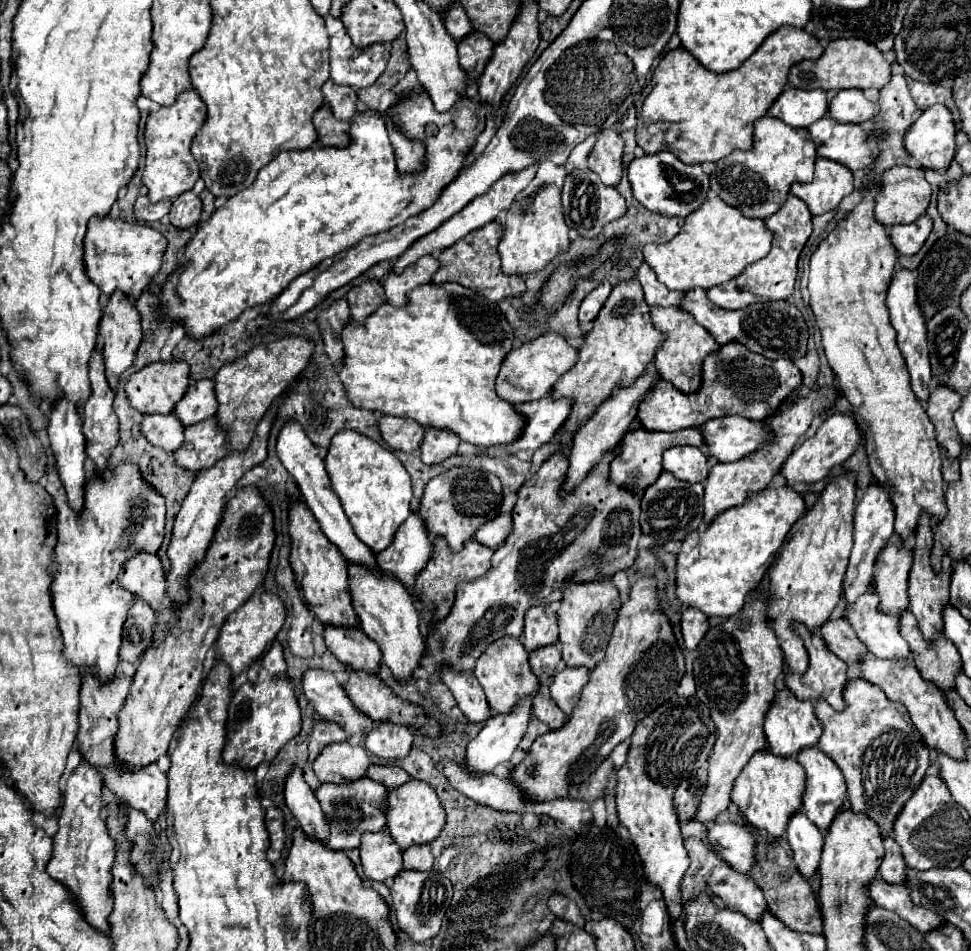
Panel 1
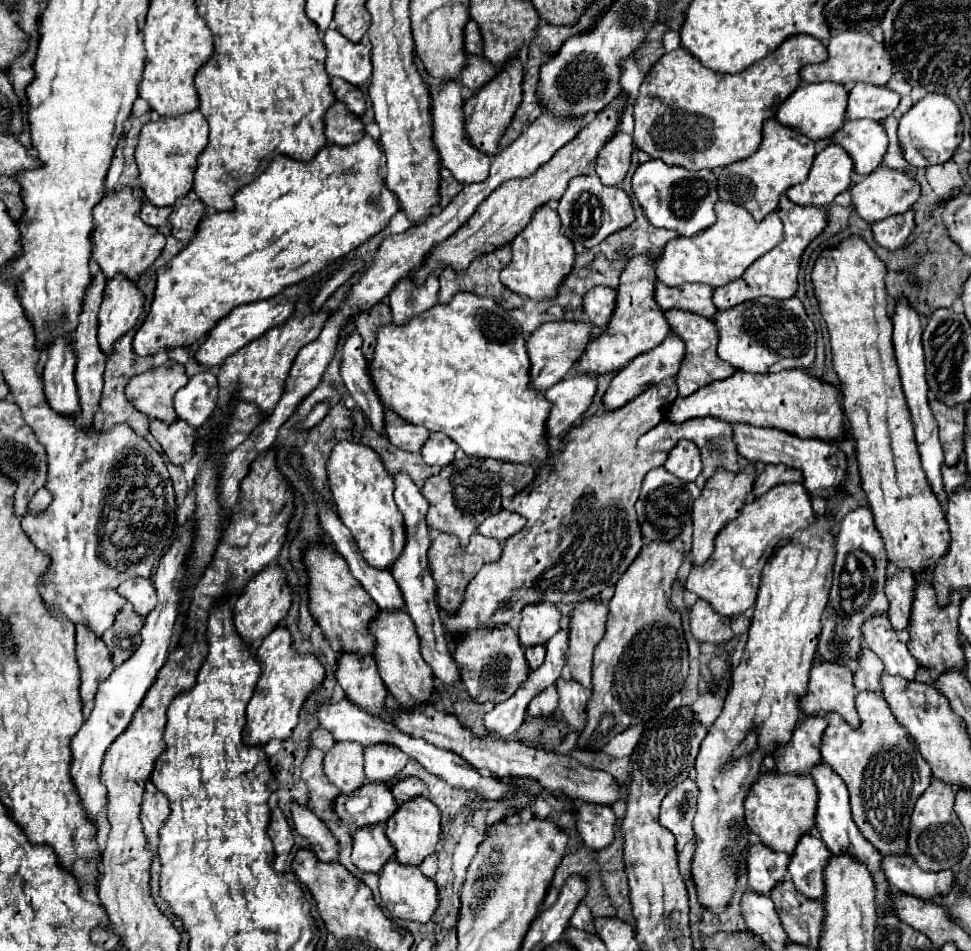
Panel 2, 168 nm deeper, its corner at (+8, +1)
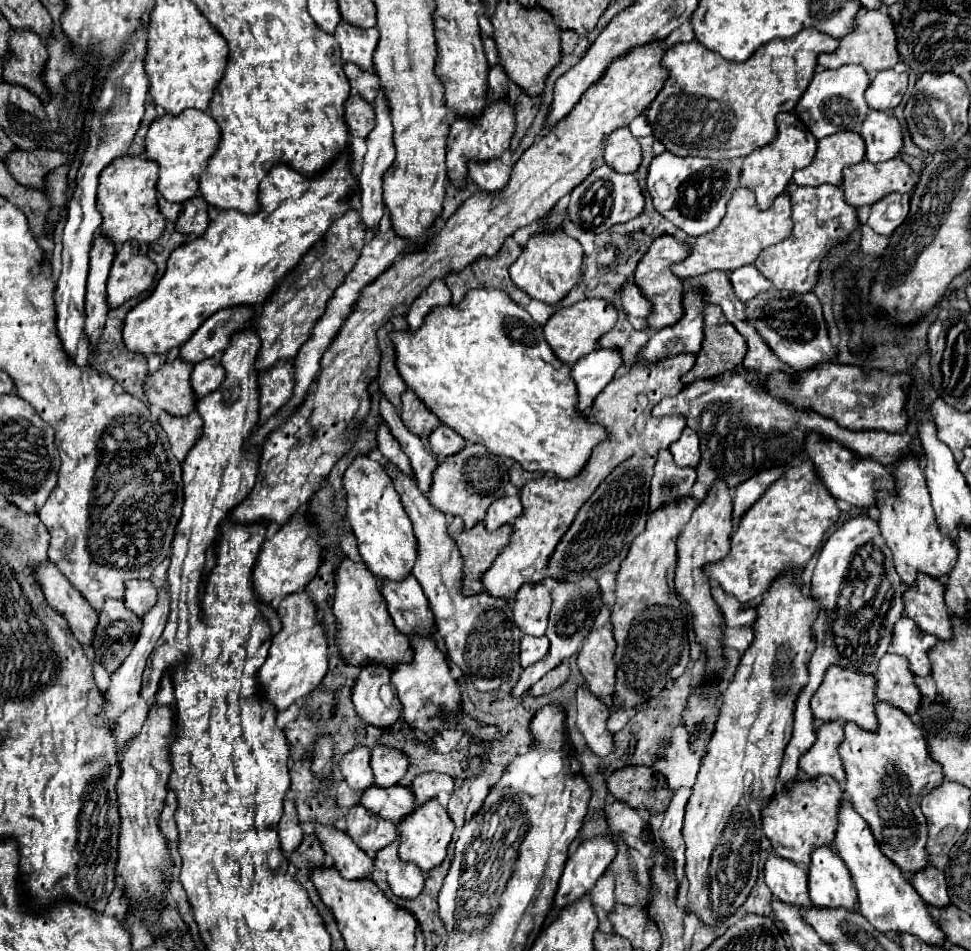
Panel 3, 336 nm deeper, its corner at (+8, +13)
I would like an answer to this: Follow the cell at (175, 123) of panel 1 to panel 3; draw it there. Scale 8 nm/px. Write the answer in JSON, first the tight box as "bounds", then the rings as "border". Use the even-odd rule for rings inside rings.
{"bounds":[145,109,219,203],"border":[[[185,109],[179,115],[163,115],[149,125],[145,137],[145,159],[155,161],[159,165],[157,191],[167,201],[183,203],[187,197],[191,199],[193,195],[197,195],[199,175],[211,153],[215,153],[219,135],[219,125],[211,119],[207,111],[199,109]]]}

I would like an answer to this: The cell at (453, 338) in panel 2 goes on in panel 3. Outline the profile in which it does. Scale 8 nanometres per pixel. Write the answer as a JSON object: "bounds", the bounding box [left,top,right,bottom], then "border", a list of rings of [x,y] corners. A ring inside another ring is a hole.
{"bounds":[389,289,607,479],"border":[[[471,289],[465,295],[465,299],[457,305],[451,303],[451,305],[445,305],[445,307],[433,307],[427,313],[423,325],[417,331],[411,331],[411,329],[407,329],[407,331],[389,331],[389,335],[391,335],[389,339],[393,343],[393,349],[395,349],[395,365],[397,365],[397,371],[399,371],[401,379],[407,383],[407,389],[411,389],[417,395],[417,399],[431,413],[435,413],[441,419],[441,423],[455,429],[469,443],[481,443],[489,451],[495,451],[495,455],[515,459],[527,471],[541,471],[541,473],[547,473],[547,475],[555,475],[559,479],[571,479],[583,469],[583,465],[587,463],[587,459],[591,455],[591,449],[607,437],[603,427],[587,423],[587,419],[577,413],[577,407],[575,407],[577,391],[575,391],[575,383],[569,375],[571,369],[567,365],[561,365],[559,359],[555,359],[553,351],[547,347],[547,341],[543,339],[541,325],[537,325],[523,307],[513,303],[511,297],[505,291],[499,291],[499,289]]]}

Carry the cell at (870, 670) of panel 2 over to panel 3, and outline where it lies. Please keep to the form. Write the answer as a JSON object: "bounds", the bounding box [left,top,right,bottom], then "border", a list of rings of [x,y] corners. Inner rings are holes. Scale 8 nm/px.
{"bounds":[875,653,921,715],"border":[[[885,653],[877,665],[875,681],[877,701],[891,703],[909,715],[917,711],[921,693],[913,681],[913,673],[907,667],[907,659],[893,653]]]}

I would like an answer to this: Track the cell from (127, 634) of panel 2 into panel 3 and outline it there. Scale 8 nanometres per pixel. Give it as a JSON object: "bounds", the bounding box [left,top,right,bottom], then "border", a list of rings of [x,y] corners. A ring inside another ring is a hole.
{"bounds":[93,599,141,673],"border":[[[107,599],[99,611],[99,625],[93,639],[95,659],[111,673],[131,653],[141,631],[141,619],[123,601]]]}

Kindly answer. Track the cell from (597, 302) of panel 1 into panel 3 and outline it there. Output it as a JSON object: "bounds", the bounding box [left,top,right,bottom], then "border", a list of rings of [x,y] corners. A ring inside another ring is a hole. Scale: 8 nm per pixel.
{"bounds":[617,281,651,329],"border":[[[627,281],[623,283],[621,289],[617,289],[617,295],[621,299],[621,305],[623,305],[623,311],[627,313],[627,319],[629,323],[635,327],[635,329],[647,329],[647,323],[645,323],[645,317],[651,309],[649,301],[641,295],[641,291],[637,291],[635,283],[633,281]]]}

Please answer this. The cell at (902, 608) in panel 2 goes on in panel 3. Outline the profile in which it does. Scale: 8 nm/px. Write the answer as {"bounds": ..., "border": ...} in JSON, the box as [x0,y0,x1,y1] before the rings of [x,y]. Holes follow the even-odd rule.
{"bounds":[903,573,951,639],"border":[[[917,573],[913,585],[903,593],[905,615],[919,625],[919,629],[937,635],[939,639],[951,637],[951,613],[943,603],[945,585],[925,573]]]}

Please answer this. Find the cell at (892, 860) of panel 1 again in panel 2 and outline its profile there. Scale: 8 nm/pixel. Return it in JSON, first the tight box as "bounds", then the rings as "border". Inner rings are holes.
{"bounds":[883,855,953,901],"border":[[[907,855],[903,857],[883,857],[883,873],[887,875],[889,885],[899,891],[913,895],[923,901],[931,901],[935,897],[947,895],[953,889],[953,873],[951,871],[923,871],[917,863]]]}

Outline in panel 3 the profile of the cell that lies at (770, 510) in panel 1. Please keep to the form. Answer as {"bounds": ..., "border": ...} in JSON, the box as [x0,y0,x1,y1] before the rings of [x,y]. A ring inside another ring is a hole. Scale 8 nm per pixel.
{"bounds":[703,461,839,627],"border":[[[811,461],[787,469],[781,479],[771,483],[755,505],[739,519],[731,535],[731,551],[717,563],[703,567],[703,573],[717,583],[711,583],[711,595],[721,609],[725,627],[753,625],[755,609],[745,605],[763,595],[771,581],[783,571],[801,571],[817,551],[825,531],[839,519],[839,509],[831,493],[821,485]],[[731,595],[735,599],[731,599]],[[741,601],[741,603],[739,603]]]}

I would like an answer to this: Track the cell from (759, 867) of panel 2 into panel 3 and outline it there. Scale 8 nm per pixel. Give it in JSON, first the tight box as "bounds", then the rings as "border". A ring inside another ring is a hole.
{"bounds":[765,853,811,905],"border":[[[771,853],[765,861],[765,883],[771,893],[783,903],[811,905],[811,899],[807,895],[807,869],[789,859],[775,857]]]}

